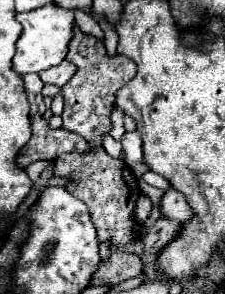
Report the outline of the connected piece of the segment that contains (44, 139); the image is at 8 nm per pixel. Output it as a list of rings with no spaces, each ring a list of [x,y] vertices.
[[[41,114],[31,116],[31,140],[21,148],[17,154],[17,164],[21,168],[27,168],[31,162],[47,160],[55,162],[61,154],[67,152],[87,152],[89,144],[75,132],[63,130],[63,128],[49,128],[47,120]]]

